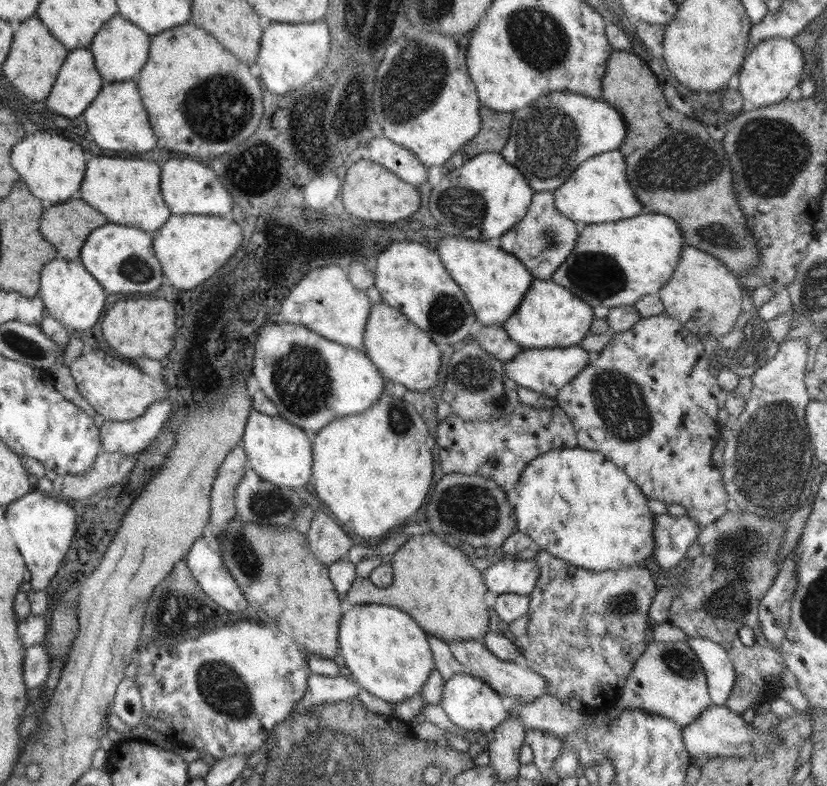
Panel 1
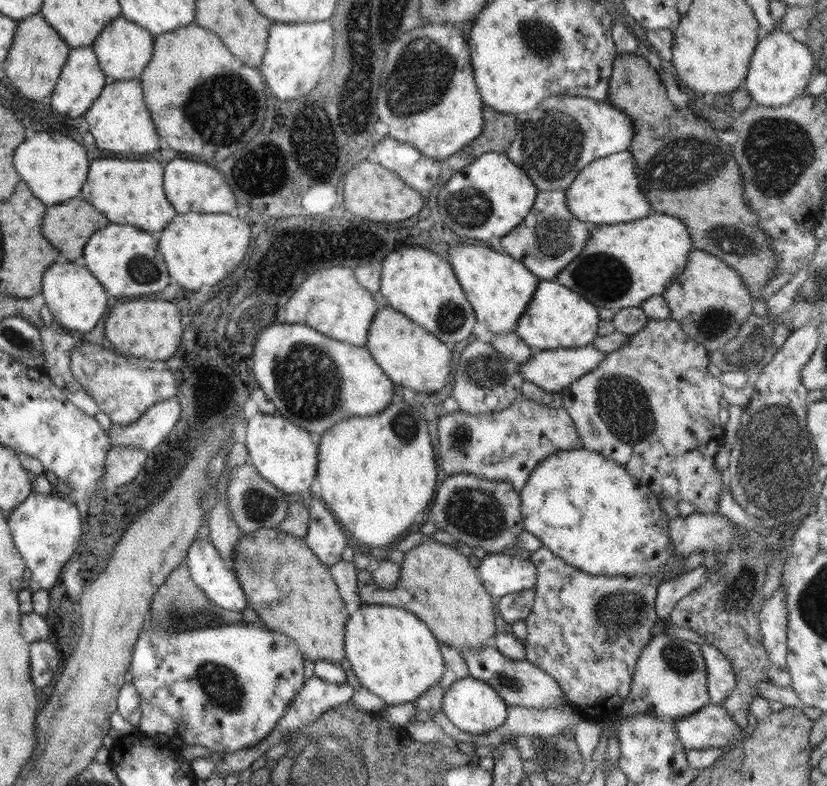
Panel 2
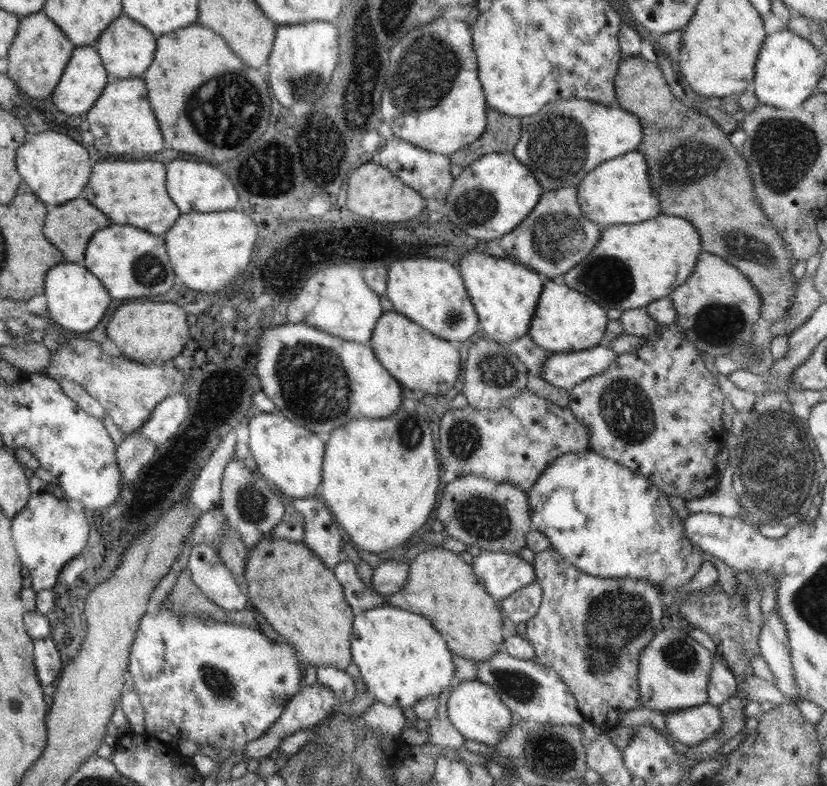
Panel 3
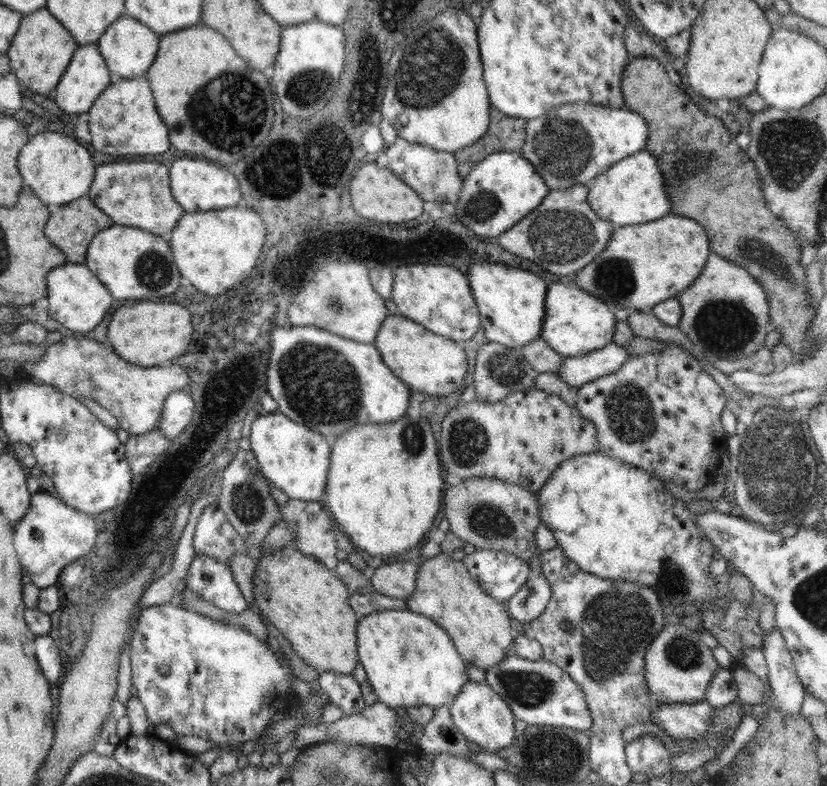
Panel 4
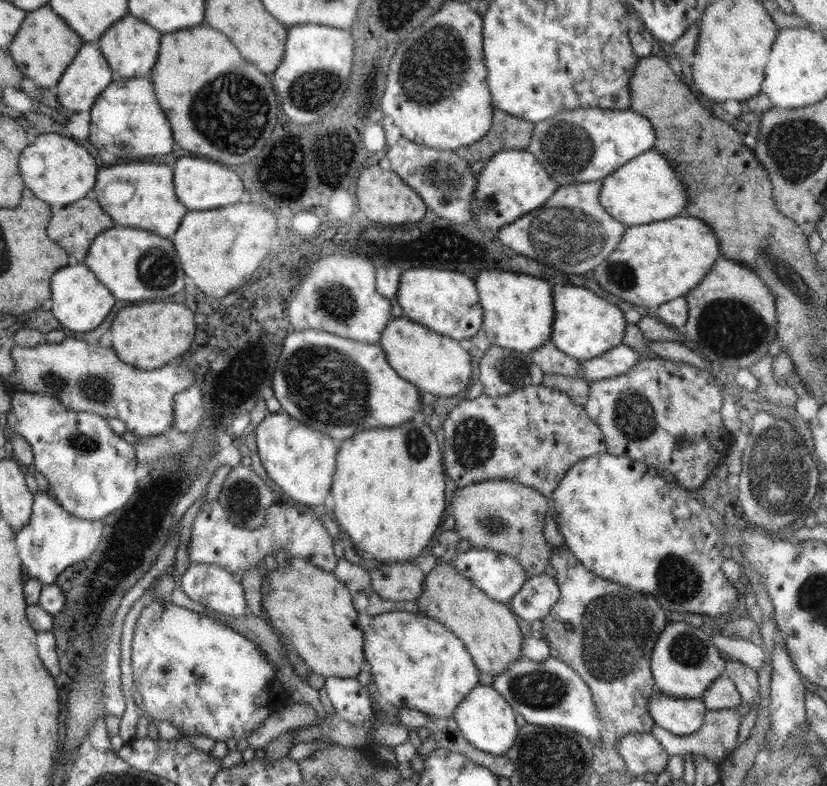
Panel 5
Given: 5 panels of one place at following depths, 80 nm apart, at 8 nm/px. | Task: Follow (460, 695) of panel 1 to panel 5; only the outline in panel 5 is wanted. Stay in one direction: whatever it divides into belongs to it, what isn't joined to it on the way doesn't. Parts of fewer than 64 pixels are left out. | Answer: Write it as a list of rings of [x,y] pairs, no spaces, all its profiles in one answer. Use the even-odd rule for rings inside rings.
[[[481,686],[470,690],[470,694],[455,708],[453,719],[457,722],[466,740],[481,751],[493,755],[505,755],[515,743],[519,733],[514,717],[515,710],[492,686]]]

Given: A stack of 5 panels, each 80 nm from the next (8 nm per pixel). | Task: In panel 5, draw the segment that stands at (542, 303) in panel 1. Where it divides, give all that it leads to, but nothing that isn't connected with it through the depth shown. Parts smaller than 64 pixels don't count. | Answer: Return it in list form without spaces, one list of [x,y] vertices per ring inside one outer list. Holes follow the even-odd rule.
[[[574,286],[552,287],[554,303],[554,322],[551,341],[558,350],[580,361],[590,360],[616,348],[623,343],[625,326],[623,311],[600,298],[587,288],[574,288]]]

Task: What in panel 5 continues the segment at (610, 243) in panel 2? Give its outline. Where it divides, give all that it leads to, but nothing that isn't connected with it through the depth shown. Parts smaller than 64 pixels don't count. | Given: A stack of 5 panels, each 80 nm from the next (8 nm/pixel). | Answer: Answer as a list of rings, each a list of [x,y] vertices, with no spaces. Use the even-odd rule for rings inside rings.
[[[682,214],[668,220],[626,227],[617,248],[592,272],[604,292],[630,304],[645,306],[652,315],[660,304],[684,297],[711,271],[711,266],[720,257],[715,231],[704,221]]]

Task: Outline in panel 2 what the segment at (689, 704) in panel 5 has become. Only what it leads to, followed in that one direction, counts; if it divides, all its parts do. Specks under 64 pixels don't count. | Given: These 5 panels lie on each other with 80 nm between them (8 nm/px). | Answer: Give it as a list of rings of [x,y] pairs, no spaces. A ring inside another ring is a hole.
[[[709,703],[673,724],[685,748],[733,748],[744,739],[742,728],[722,705]]]

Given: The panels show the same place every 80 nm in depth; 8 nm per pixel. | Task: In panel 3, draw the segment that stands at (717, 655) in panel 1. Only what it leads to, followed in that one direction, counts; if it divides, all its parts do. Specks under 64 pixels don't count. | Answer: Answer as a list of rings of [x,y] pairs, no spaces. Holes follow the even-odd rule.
[[[713,654],[707,690],[708,703],[716,706],[722,705],[728,702],[737,691],[738,684],[732,671],[727,667],[724,660],[721,661]]]

